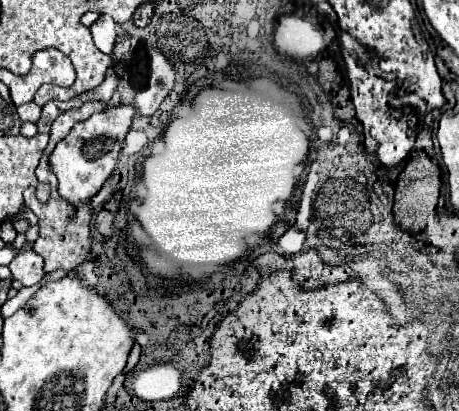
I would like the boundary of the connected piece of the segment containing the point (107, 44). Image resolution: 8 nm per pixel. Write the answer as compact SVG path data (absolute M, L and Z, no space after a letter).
M99 16L99 20L91 26L91 36L93 36L93 42L95 46L103 52L103 54L113 54L113 48L115 48L115 38L117 38L117 32L115 32L117 24L111 16Z

